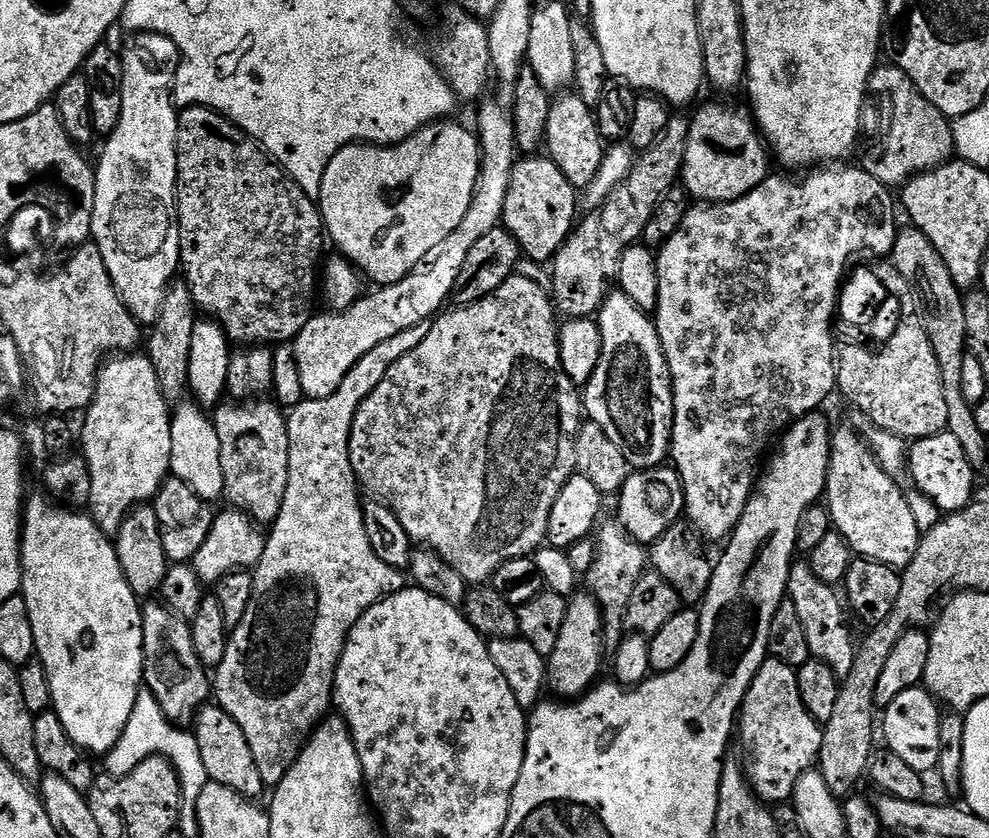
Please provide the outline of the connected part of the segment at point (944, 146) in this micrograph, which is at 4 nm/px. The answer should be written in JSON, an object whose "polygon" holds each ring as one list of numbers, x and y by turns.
{"polygon":[[888,66,888,69,877,71,874,76,874,88,880,92,888,92,888,100,892,105,888,108,888,133,884,136,884,141,880,144,880,153,866,164,869,172,874,174,884,184,889,186,903,185,914,176,920,175,934,168,939,168,941,164,948,163,953,159,956,143,952,133,952,120,942,114,920,91,901,68]]}

